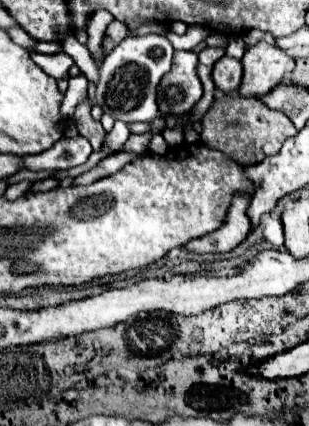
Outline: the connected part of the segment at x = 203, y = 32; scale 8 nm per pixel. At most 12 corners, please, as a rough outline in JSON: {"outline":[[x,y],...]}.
{"outline":[[188,26],[182,36],[172,30],[166,38],[176,50],[192,50],[206,36],[208,28]]}

